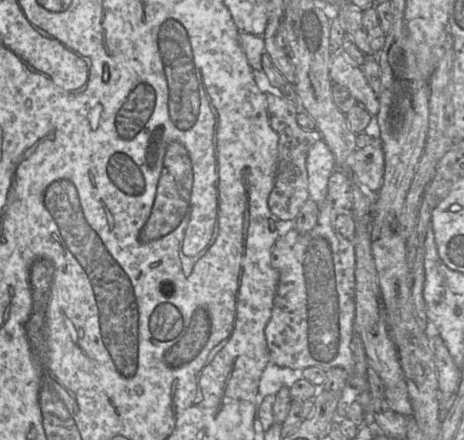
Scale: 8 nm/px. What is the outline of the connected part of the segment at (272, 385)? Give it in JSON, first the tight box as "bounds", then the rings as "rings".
{"bounds":[256,359,303,417],"rings":[[[270,359],[260,378],[257,395],[256,417],[260,404],[267,395],[276,395],[283,386],[291,387],[301,378],[303,378],[302,369],[280,367]]]}

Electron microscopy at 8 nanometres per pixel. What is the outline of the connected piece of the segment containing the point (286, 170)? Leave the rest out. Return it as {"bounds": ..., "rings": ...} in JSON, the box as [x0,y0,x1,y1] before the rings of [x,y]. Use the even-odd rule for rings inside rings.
{"bounds":[265,93,323,220],"rings":[[[265,93],[271,127],[279,135],[278,168],[275,185],[268,199],[271,212],[280,220],[294,220],[303,204],[310,198],[308,172],[306,167],[308,151],[323,136],[317,129],[306,130],[297,122],[299,109],[295,104],[277,93]]]}

